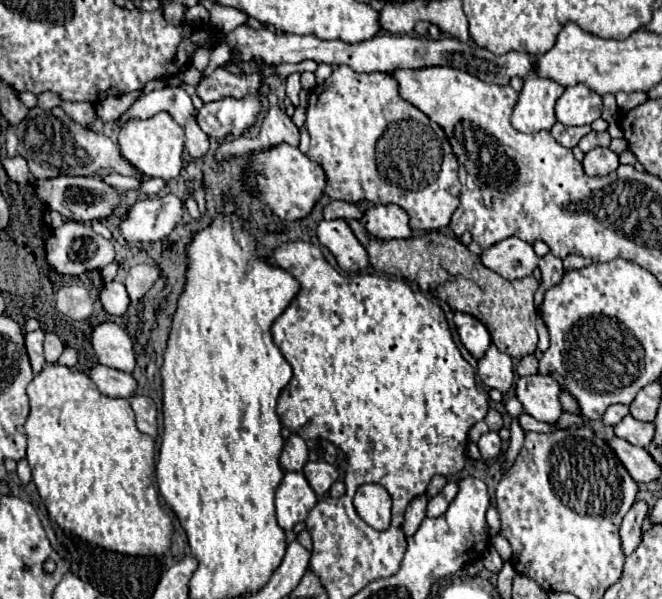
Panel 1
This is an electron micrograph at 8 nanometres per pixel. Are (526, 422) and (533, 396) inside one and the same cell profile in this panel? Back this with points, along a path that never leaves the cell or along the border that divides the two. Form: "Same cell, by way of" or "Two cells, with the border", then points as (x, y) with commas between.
Two cells, with the border (524, 413), (531, 415), (532, 417), (534, 417), (534, 419), (536, 419), (536, 421), (541, 421), (547, 424), (555, 424)

